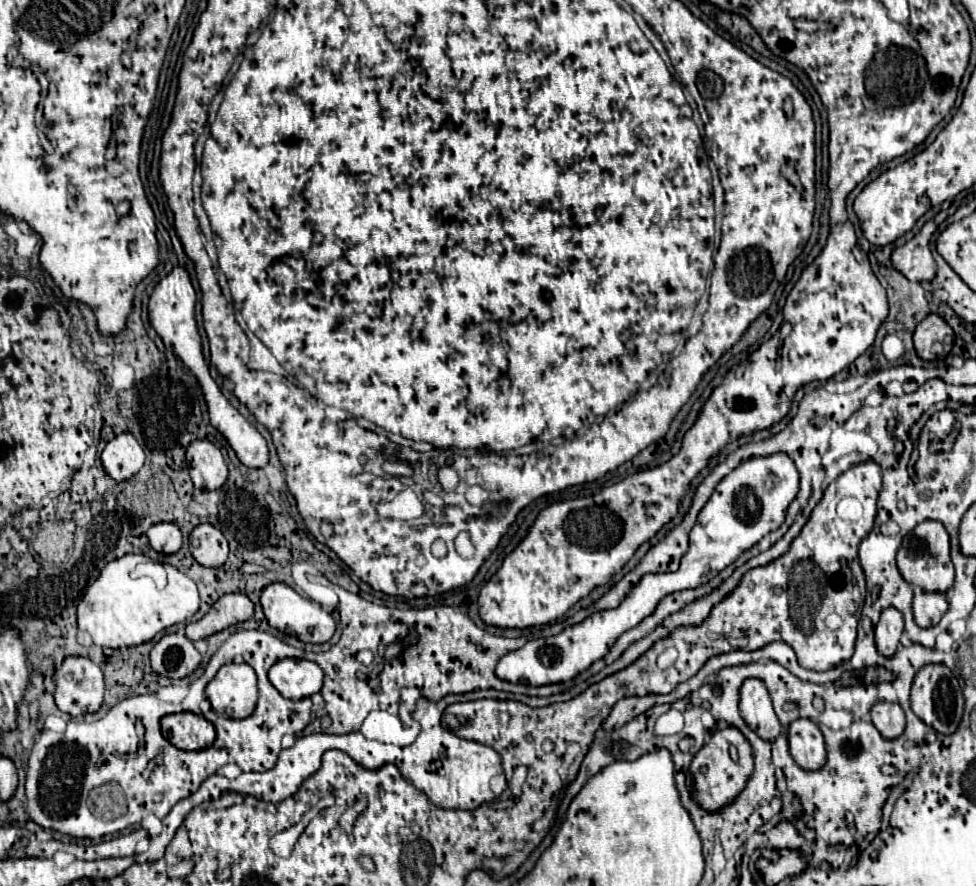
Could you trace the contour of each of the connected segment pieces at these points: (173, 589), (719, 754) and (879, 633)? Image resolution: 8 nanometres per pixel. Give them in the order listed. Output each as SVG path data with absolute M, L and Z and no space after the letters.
M124 555L110 561L82 597L78 605L78 629L86 631L94 645L112 649L140 645L144 641L150 641L166 627L190 619L198 611L198 589L186 573L174 569L172 565L166 565L168 583L164 589L158 589L150 577L134 579L130 575L134 565L142 561L146 561L144 555Z
M732 725L724 729L716 729L710 737L710 741L694 755L690 765L692 785L694 785L694 799L704 807L706 811L718 811L724 805L728 805L746 785L750 773L754 769L754 755L750 741L742 735L740 729L734 729Z
M888 607L882 611L880 621L876 625L876 647L882 655L890 657L896 653L898 643L900 643L900 635L904 631L904 619L902 613L894 607Z

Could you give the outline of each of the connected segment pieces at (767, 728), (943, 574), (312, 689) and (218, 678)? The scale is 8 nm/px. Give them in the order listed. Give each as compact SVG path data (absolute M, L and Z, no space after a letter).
M748 677L740 687L740 713L744 721L766 741L774 741L780 733L780 721L772 709L770 693L764 681Z
M924 521L916 525L904 539L898 551L898 569L902 577L926 591L948 591L954 583L954 565L950 559L950 539L940 521Z
M290 657L276 661L268 671L268 679L280 695L294 701L318 693L322 689L322 677L324 673L316 663Z
M226 663L206 685L206 695L216 713L244 719L254 711L258 701L256 673L246 663Z

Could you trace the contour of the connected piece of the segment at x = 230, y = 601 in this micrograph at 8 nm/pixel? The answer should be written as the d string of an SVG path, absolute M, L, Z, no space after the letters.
M228 593L216 599L216 603L210 607L210 613L206 613L200 621L186 625L186 637L192 641L210 637L212 633L218 633L234 623L246 621L254 615L252 601L242 593Z

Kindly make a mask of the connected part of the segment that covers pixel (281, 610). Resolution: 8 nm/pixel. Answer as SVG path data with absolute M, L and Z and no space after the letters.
M270 583L270 585L266 585L266 589L262 589L260 603L262 603L264 615L266 615L266 619L268 619L268 623L272 627L282 629L282 633L286 633L286 635L294 635L304 643L326 643L334 635L334 629L336 629L334 619L316 601L298 595L286 583Z

